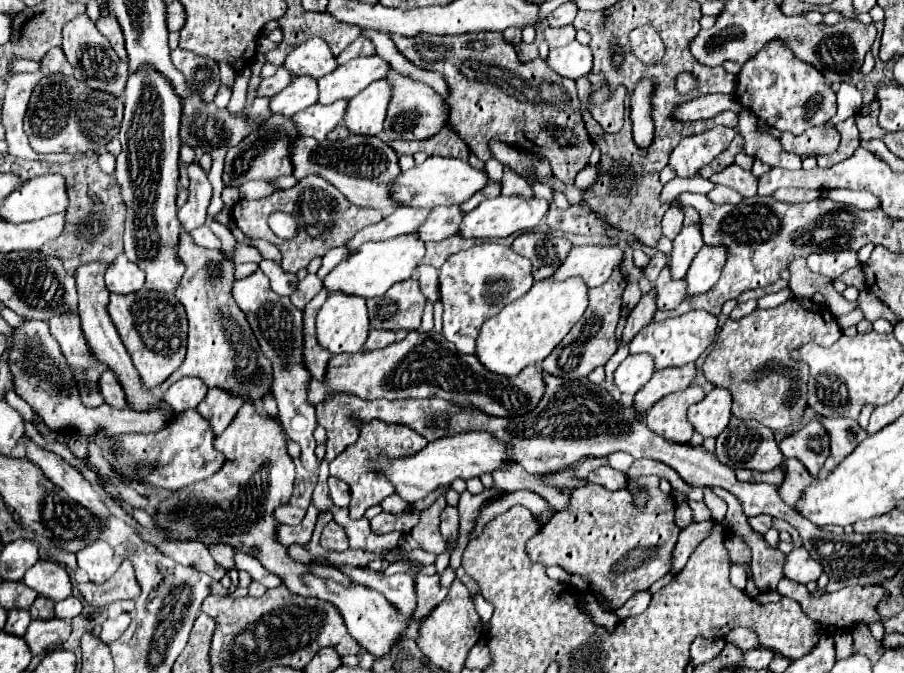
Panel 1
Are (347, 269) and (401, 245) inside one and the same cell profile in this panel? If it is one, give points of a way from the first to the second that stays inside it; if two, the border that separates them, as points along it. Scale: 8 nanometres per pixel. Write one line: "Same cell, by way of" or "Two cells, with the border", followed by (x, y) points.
Same cell, by way of (374, 266)

